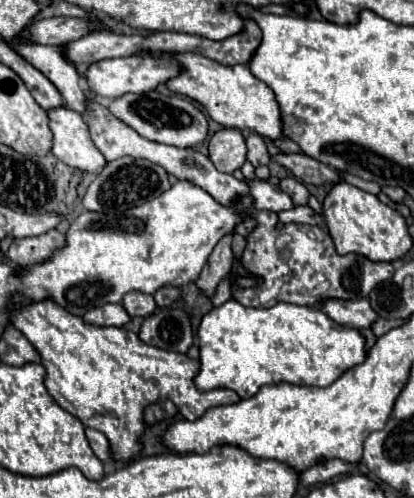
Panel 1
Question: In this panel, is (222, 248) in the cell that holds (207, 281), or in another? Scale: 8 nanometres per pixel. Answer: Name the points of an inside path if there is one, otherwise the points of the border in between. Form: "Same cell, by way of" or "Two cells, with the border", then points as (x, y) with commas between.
Same cell, by way of (221, 264)

